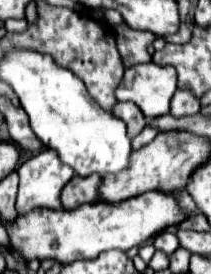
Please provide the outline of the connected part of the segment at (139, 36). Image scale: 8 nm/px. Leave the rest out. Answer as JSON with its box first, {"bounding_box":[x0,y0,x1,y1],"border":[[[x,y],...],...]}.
{"bounding_box":[117,32,155,68],"border":[[[135,32],[133,42],[117,42],[123,66],[129,68],[129,66],[135,66],[135,64],[150,62],[152,57],[147,49],[153,40],[155,40],[155,34]]]}

